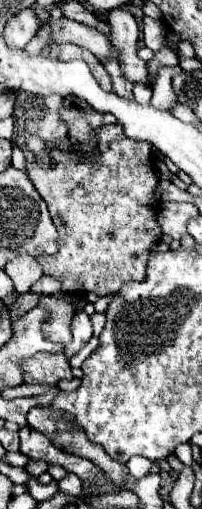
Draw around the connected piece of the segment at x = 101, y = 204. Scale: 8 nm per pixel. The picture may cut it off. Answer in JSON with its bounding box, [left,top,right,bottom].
[27,124,161,296]

